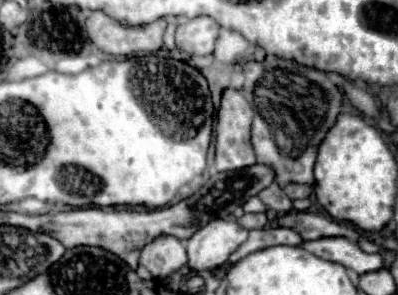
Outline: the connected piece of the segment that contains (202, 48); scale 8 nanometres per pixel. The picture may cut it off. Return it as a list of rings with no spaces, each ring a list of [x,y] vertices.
[[[197,16],[177,26],[175,42],[177,48],[193,56],[207,56],[213,52],[215,40],[219,36],[219,24],[209,16]]]

